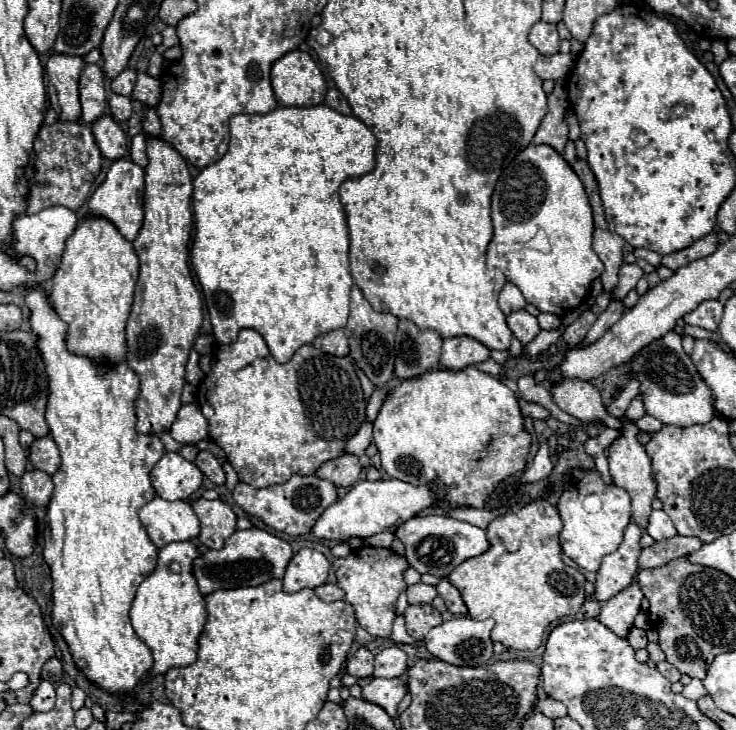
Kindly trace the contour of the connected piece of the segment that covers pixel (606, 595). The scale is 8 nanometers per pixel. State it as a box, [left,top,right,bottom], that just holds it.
[590,522,642,602]

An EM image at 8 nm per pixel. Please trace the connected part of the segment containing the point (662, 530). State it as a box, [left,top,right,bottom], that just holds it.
[646,510,676,540]

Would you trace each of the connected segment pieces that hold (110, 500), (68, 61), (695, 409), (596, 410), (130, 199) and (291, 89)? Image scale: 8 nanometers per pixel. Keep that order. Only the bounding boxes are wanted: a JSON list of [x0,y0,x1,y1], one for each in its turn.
[[24,286,164,694],[46,54,84,120],[632,332,718,428],[552,380,622,430],[88,160,144,242],[272,50,326,106]]

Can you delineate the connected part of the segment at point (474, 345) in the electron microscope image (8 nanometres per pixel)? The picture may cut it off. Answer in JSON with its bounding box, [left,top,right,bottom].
[440,336,490,370]

